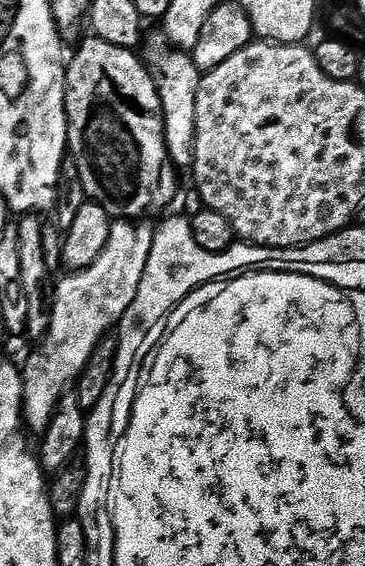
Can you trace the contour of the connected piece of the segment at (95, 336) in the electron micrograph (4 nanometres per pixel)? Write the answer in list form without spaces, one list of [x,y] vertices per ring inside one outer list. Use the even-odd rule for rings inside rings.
[[[144,220],[113,221],[110,240],[106,240],[102,256],[98,256],[90,268],[65,273],[65,278],[55,283],[50,328],[39,339],[37,346],[40,347],[22,366],[25,423],[47,424],[51,420],[64,394],[80,381],[80,373],[86,368],[94,348],[119,327],[130,304],[134,304],[152,247],[154,230],[146,223]]]

